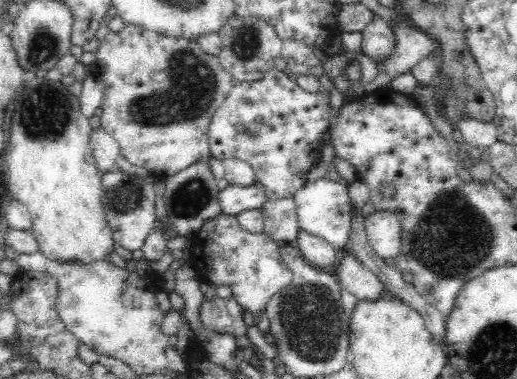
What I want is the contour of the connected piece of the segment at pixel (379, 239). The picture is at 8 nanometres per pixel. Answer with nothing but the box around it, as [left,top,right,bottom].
[363,211,402,258]

